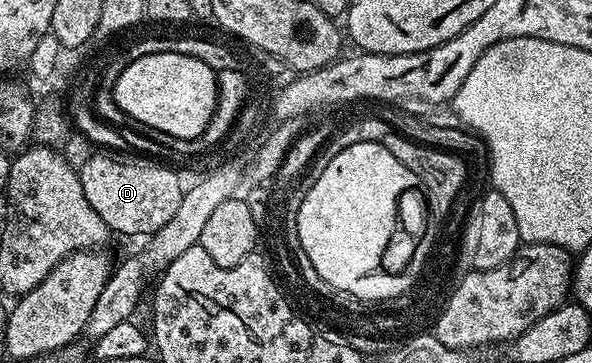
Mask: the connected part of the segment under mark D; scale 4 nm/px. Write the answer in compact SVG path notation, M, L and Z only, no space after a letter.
M112 155L93 156L85 165L80 165L81 181L83 182L83 194L87 194L87 202L91 202L91 207L95 209L95 214L99 214L101 221L107 225L110 233L121 236L141 236L148 238L153 233L158 232L175 215L175 210L179 210L179 202L183 195L183 183L169 168L164 168L161 162L151 162L144 164L141 160L112 160Z

